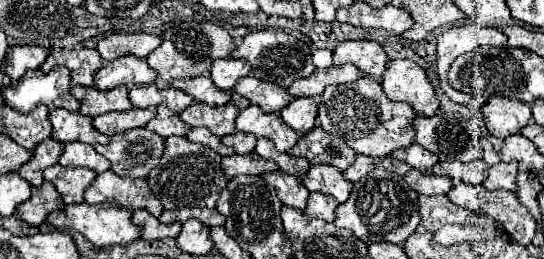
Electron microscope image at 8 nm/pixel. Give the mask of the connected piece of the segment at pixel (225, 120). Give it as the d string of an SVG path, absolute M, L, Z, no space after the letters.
M232 93L232 99L226 105L204 105L194 101L180 113L180 119L190 127L206 127L216 137L232 135L236 131L234 121L240 111L244 111L250 101L238 93Z

